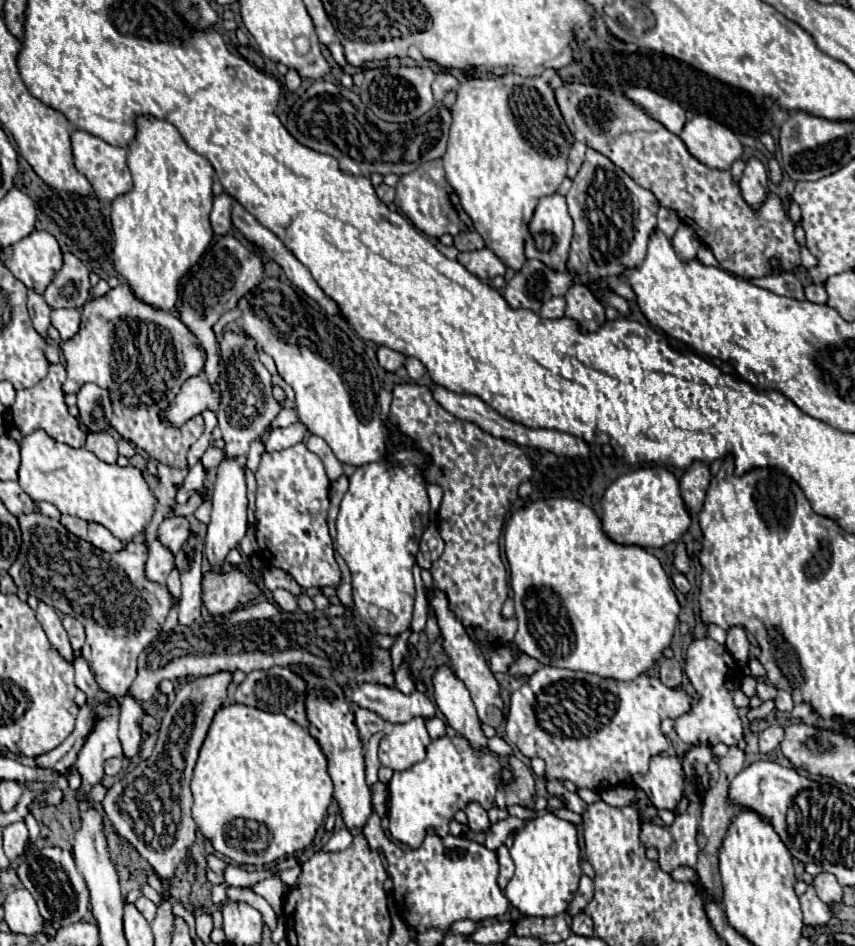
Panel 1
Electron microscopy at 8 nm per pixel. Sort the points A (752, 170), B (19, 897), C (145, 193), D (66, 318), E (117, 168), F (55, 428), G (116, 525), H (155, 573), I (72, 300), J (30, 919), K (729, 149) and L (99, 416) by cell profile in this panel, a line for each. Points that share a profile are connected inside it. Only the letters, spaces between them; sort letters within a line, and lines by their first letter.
A
B J
C
D
E
F
G
H
I
K
L

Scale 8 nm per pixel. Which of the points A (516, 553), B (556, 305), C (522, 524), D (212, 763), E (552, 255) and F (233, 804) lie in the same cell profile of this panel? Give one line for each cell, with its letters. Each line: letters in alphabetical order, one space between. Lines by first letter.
A C
B
D F
E

